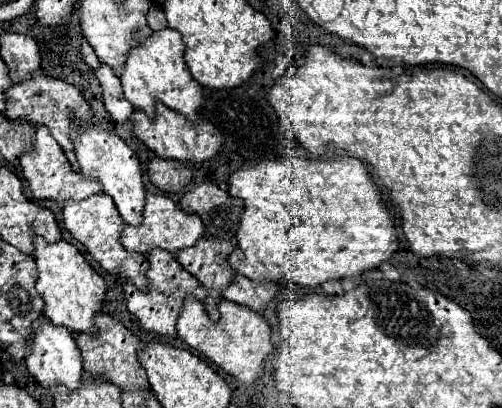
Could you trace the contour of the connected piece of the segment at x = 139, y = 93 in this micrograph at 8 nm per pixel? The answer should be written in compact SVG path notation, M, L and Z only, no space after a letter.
M171 27L155 31L141 45L133 47L131 53L127 53L127 61L119 79L123 85L125 97L133 103L133 107L143 109L145 113L153 113L153 99L159 99L169 109L175 109L187 115L189 119L199 115L199 109L203 103L201 85L191 77L183 61L183 53L185 53L185 45L183 45L181 33Z

